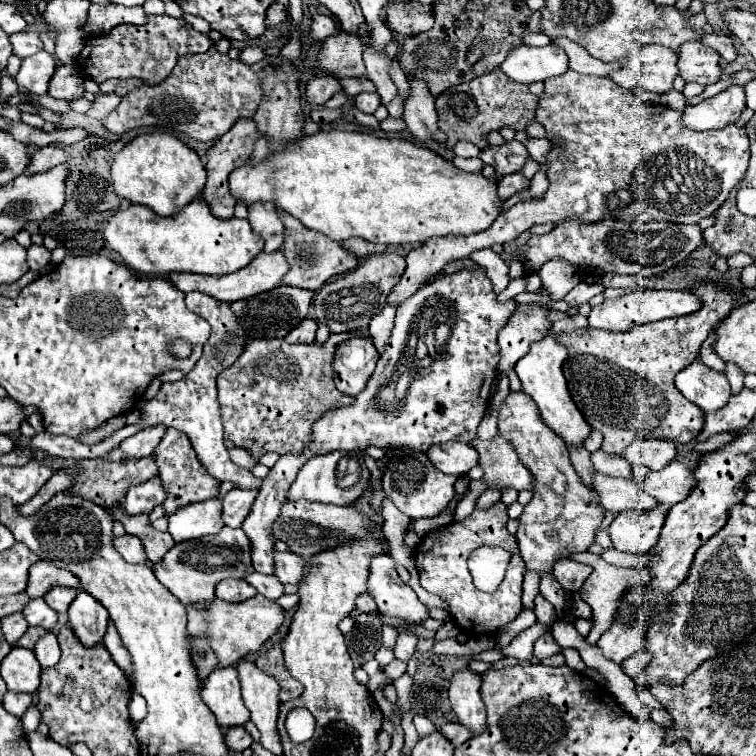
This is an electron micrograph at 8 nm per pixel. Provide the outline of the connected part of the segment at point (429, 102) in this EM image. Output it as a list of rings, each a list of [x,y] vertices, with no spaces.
[[[407,76],[409,80],[409,96],[405,100],[403,120],[407,130],[419,142],[431,142],[431,134],[437,132],[437,112],[435,112],[435,98],[429,94],[429,88],[423,80],[415,76]]]

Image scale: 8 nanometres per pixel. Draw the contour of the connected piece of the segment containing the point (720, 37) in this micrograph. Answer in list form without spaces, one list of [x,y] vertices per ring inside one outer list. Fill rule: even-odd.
[[[707,34],[707,36],[703,36],[703,44],[709,44],[711,48],[715,48],[725,62],[733,62],[737,58],[733,40],[725,34]]]

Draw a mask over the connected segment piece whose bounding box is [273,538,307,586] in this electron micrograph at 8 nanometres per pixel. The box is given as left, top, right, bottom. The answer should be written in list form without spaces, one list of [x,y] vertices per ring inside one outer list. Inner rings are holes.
[[[273,538],[273,554],[275,554],[275,576],[283,582],[283,584],[297,584],[303,580],[303,576],[307,574],[307,566],[305,566],[305,558],[297,558],[291,552],[279,552],[275,548],[275,538]]]

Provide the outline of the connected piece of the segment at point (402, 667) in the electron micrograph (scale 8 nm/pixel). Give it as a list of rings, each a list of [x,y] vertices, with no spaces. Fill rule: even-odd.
[[[393,660],[387,668],[385,668],[385,674],[391,678],[391,680],[397,680],[399,676],[403,676],[407,670],[407,664],[401,662],[401,660]]]

